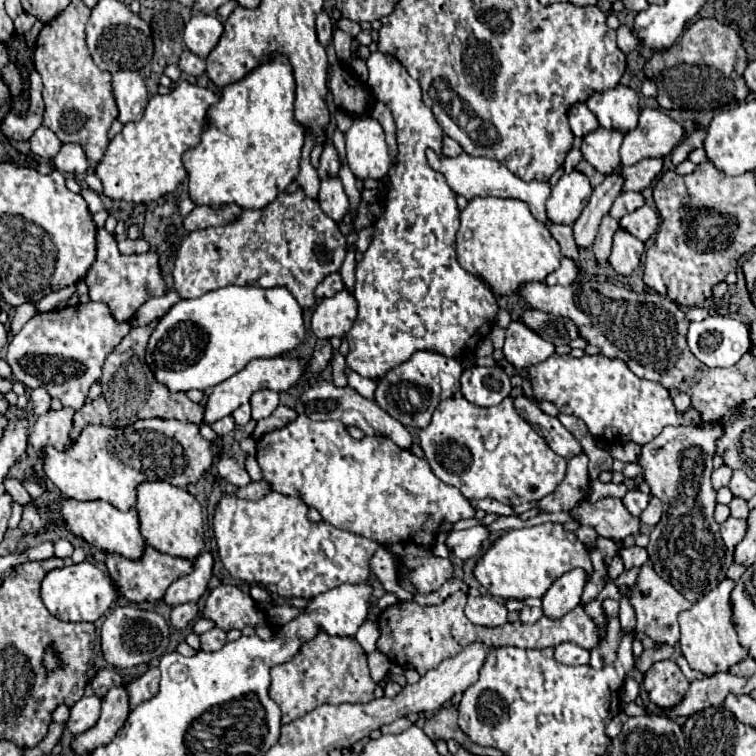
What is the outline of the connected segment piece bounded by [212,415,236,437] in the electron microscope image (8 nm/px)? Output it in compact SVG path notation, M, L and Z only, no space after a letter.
M228 415L228 417L224 417L224 419L220 419L220 421L216 421L214 425L212 425L212 429L220 435L220 437L224 437L224 435L228 435L230 431L234 431L234 419Z

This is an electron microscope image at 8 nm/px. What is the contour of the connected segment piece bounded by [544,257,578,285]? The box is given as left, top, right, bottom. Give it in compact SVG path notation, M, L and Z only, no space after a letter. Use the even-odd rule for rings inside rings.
M564 257L564 259L560 261L560 267L558 267L554 273L550 273L550 275L544 279L544 283L546 283L546 285L556 285L556 283L560 283L560 285L570 285L570 283L576 279L576 275L578 275L578 271L576 271L574 261Z

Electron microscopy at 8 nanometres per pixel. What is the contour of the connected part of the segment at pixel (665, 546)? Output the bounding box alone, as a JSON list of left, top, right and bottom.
[636,425,732,601]

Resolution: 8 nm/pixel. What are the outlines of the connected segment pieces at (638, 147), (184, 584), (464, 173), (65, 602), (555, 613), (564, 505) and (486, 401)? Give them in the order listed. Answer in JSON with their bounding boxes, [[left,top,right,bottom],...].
[[620,109,684,165],[164,551,214,607],[426,149,551,223],[40,561,118,623],[542,569,586,619],[536,453,590,513],[462,367,510,407]]

